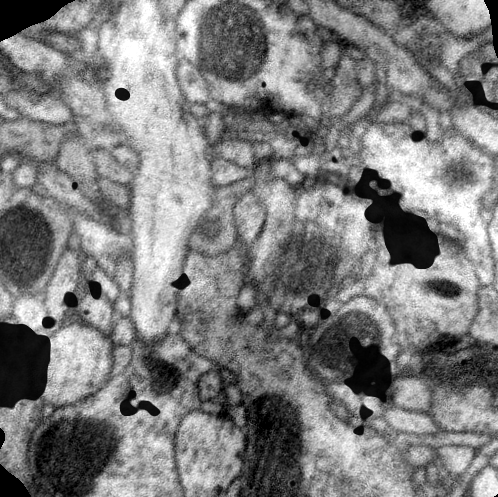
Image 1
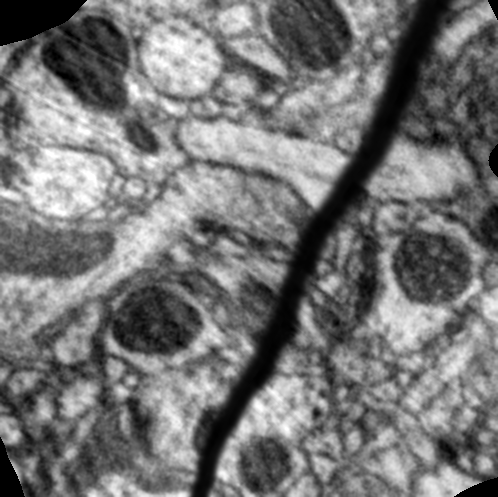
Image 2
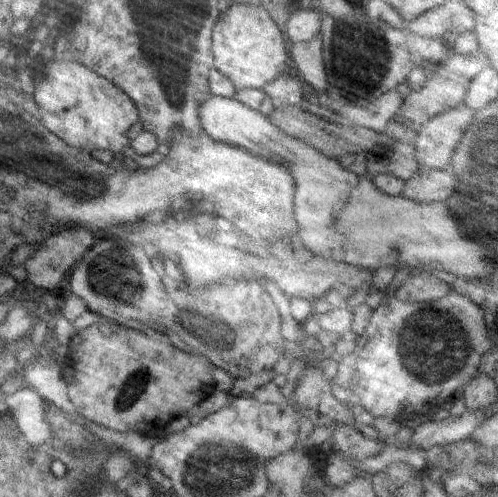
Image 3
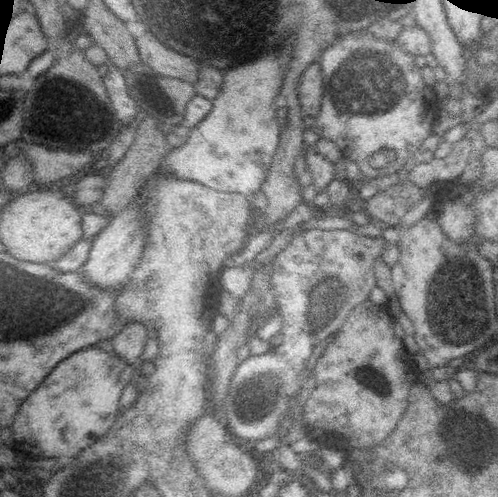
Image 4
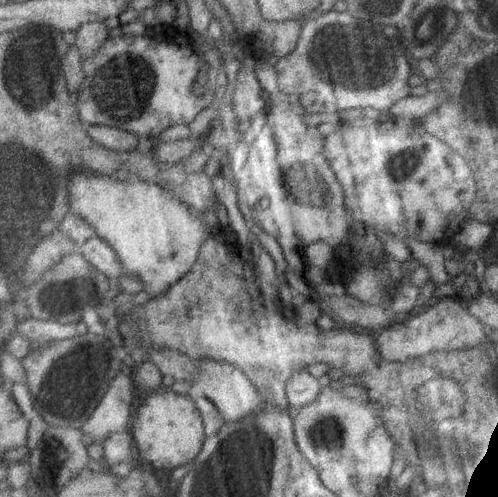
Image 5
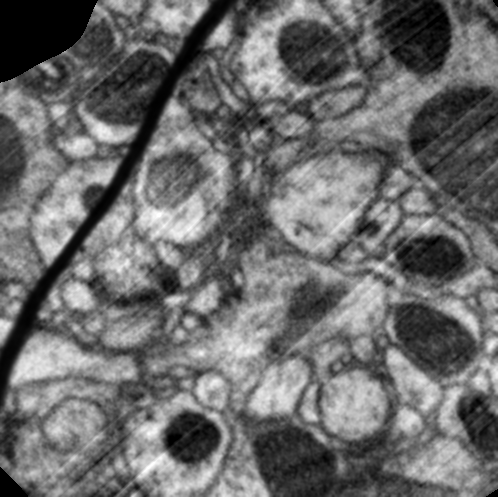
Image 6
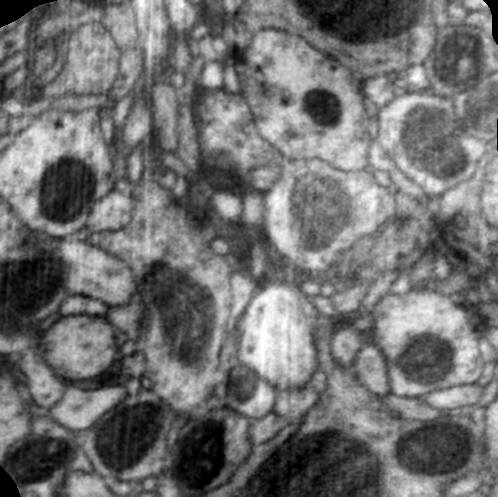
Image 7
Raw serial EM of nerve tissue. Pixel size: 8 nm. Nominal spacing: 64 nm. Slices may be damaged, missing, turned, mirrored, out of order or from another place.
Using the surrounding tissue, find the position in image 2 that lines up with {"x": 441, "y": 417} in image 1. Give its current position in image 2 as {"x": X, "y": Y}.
{"x": 58, "y": 420}

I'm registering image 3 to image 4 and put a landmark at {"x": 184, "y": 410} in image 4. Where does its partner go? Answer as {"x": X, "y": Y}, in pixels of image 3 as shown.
{"x": 96, "y": 208}

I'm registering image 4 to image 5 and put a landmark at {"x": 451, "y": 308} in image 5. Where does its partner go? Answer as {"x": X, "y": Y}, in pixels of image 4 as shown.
{"x": 245, "y": 473}

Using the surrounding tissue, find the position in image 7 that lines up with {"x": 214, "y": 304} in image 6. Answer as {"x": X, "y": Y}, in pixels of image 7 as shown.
{"x": 199, "y": 215}

